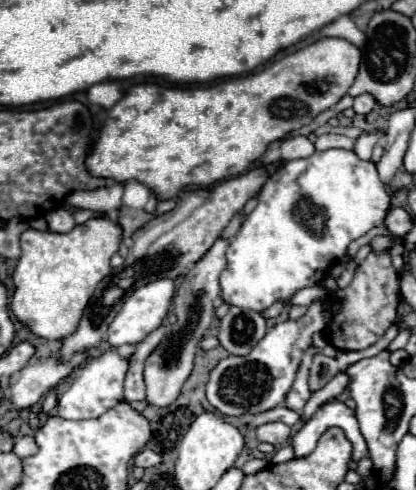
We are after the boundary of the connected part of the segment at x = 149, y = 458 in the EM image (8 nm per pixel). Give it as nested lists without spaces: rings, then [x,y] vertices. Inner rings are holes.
[[[143,450],[135,456],[135,466],[141,466],[141,468],[149,468],[149,466],[157,466],[161,464],[163,456],[159,452],[153,452],[153,450]]]

